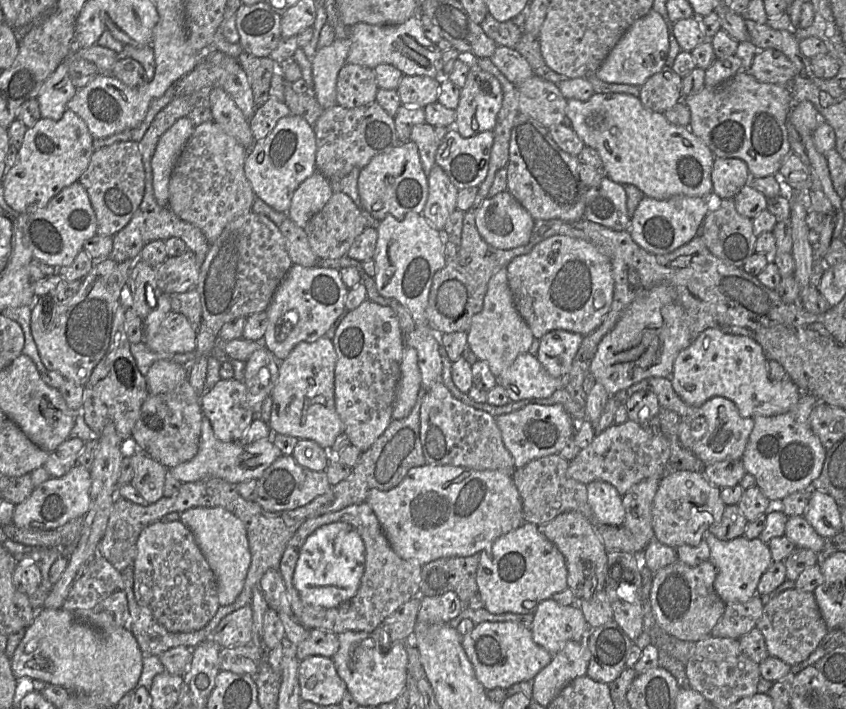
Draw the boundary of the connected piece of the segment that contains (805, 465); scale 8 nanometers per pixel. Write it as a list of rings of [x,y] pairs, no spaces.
[[[801,393],[796,405],[788,412],[754,417],[742,463],[745,471],[754,476],[755,486],[774,506],[791,493],[811,489],[812,481],[821,473],[827,450],[809,424],[810,413],[817,403],[811,394]]]

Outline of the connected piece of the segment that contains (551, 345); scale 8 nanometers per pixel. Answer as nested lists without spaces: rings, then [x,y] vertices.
[[[552,330],[540,339],[537,359],[555,378],[566,378],[583,336],[566,330]]]

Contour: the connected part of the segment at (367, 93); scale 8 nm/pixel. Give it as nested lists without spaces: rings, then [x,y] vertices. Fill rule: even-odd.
[[[346,63],[337,77],[337,104],[352,109],[373,103],[376,100],[378,89],[373,69]]]

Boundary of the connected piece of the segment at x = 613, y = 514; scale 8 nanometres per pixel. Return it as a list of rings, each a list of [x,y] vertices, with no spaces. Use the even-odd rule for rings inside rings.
[[[604,481],[588,483],[588,503],[599,523],[610,526],[622,526],[625,520],[625,509],[622,496],[617,489]]]

